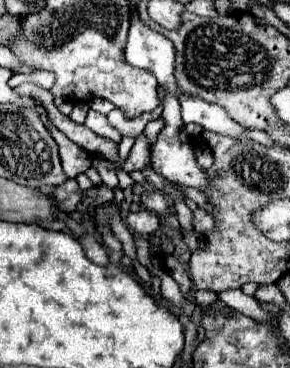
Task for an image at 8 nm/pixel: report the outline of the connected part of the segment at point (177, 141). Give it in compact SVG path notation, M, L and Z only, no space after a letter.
M169 93L163 99L163 129L157 135L157 141L151 145L151 165L153 171L163 175L165 179L179 183L183 187L195 187L199 191L209 187L209 177L205 173L205 169L201 169L197 165L197 157L195 157L195 147L191 143L191 137L185 131L185 123L181 119L181 109L179 109L179 101L175 101L175 97L171 97Z

